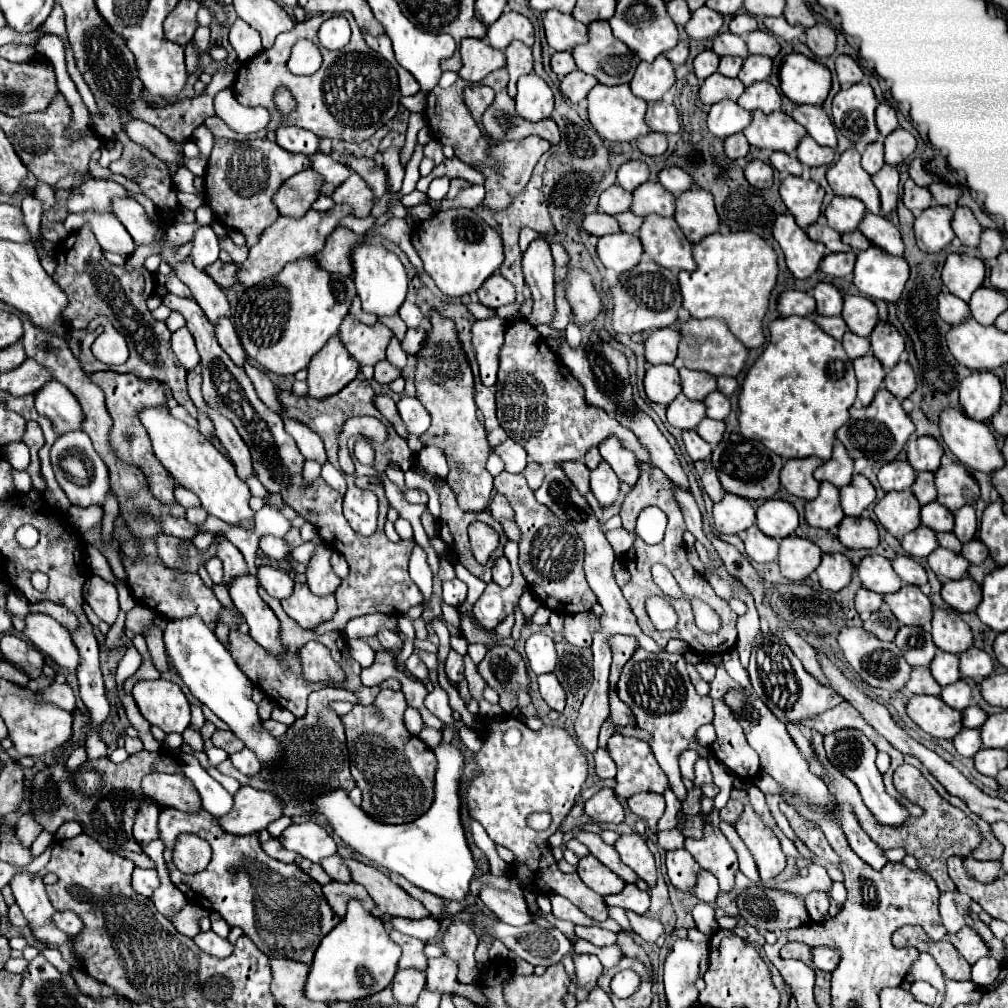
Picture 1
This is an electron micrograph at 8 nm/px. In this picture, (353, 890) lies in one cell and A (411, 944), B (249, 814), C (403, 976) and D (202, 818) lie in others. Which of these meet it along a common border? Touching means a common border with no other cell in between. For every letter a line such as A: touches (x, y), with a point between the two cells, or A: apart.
A: apart
B: apart
C: apart
D: touches (329, 904)

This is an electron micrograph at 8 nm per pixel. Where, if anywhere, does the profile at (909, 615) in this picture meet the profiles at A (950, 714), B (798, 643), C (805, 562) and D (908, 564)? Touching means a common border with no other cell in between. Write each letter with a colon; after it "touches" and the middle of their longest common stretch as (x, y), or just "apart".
A: apart
B: apart
C: apart
D: touches (911, 585)

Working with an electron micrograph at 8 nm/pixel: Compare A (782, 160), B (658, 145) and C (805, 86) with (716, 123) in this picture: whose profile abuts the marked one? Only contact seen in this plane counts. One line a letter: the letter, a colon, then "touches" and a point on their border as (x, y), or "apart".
A: apart
B: apart
C: apart

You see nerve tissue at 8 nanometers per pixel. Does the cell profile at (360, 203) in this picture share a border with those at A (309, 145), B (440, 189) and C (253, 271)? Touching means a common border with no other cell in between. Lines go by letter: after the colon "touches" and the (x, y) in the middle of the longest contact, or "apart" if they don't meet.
A: apart
B: apart
C: touches (347, 205)

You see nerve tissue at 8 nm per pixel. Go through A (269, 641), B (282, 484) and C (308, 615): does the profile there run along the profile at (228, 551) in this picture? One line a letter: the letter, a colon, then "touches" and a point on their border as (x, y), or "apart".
A: touches (236, 577)
B: apart
C: apart

